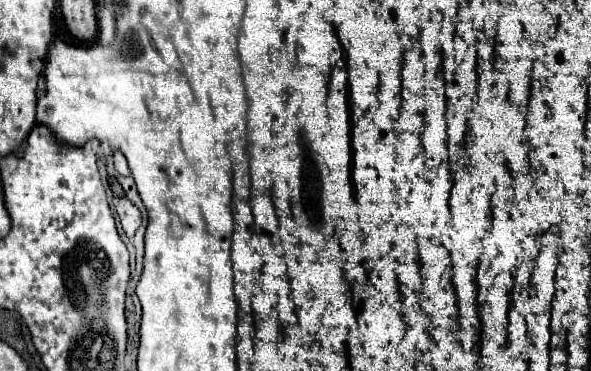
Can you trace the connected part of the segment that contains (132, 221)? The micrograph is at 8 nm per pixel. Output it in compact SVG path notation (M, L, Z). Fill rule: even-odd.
M122 197L122 199L118 199L118 203L116 203L116 213L118 213L118 217L120 217L120 223L122 223L126 235L132 239L134 233L136 233L136 229L140 227L140 221L142 221L138 207L136 207L130 199Z

